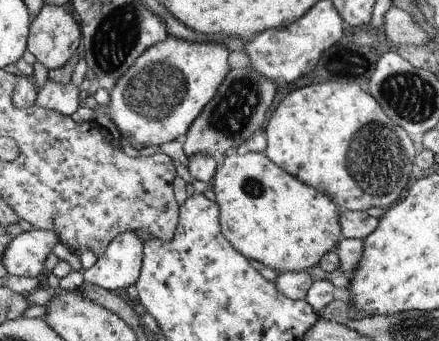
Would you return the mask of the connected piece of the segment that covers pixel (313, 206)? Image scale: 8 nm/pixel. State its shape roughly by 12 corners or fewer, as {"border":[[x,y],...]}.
{"border":[[263,152],[213,177],[226,239],[277,272],[317,266],[341,209]]}

